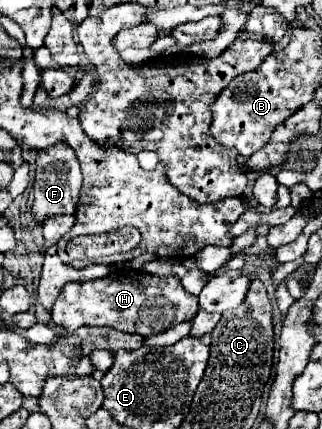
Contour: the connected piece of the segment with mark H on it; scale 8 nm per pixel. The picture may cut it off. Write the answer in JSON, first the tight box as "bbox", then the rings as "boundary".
{"bbox":[54,270,198,336],"boundary":[[[118,270],[98,280],[64,284],[54,308],[54,326],[76,332],[80,326],[108,326],[120,332],[150,336],[192,320],[198,312],[198,296],[188,294],[178,276],[154,276],[144,270]]]}

